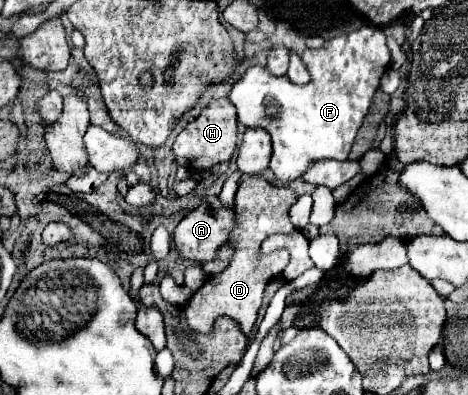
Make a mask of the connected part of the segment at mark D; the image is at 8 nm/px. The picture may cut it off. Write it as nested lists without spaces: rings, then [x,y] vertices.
[[[246,176],[246,180],[238,186],[236,192],[236,228],[230,236],[234,258],[222,274],[216,274],[210,280],[206,280],[206,284],[198,292],[194,292],[190,302],[184,306],[184,314],[192,330],[200,330],[201,333],[208,334],[216,318],[228,316],[240,326],[240,330],[246,336],[252,332],[266,284],[286,268],[286,260],[278,260],[278,264],[276,262],[266,264],[266,258],[258,254],[260,242],[274,232],[296,230],[296,226],[292,226],[288,218],[288,210],[296,200],[298,194],[290,188],[274,186],[264,176]]]

